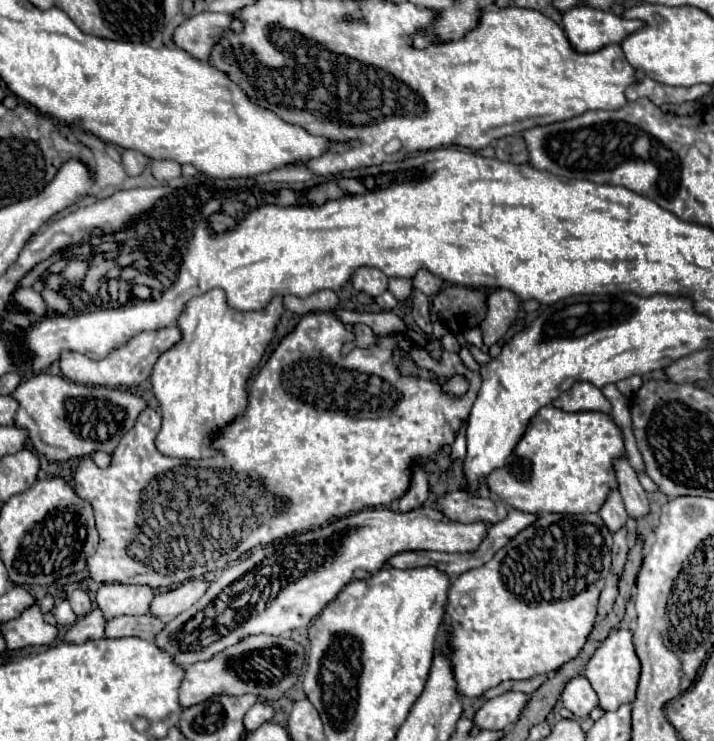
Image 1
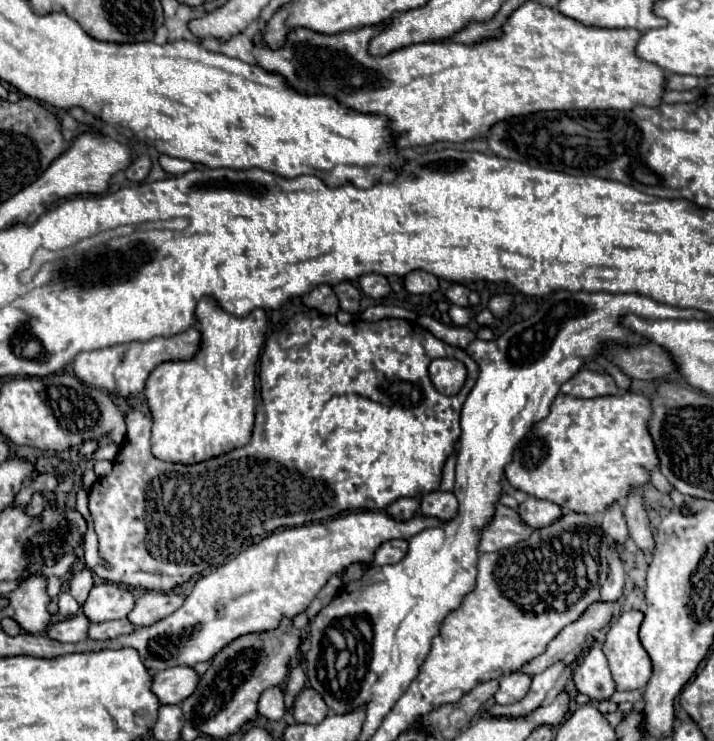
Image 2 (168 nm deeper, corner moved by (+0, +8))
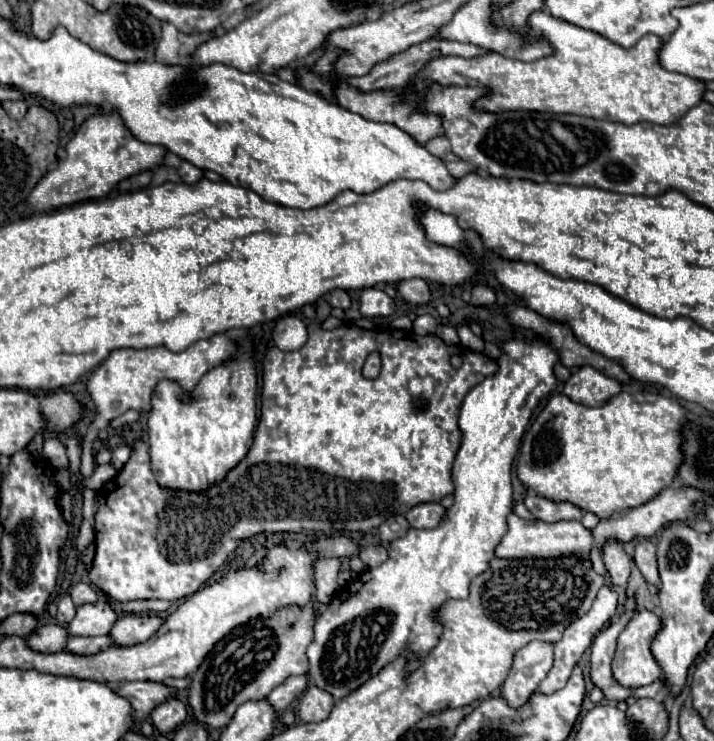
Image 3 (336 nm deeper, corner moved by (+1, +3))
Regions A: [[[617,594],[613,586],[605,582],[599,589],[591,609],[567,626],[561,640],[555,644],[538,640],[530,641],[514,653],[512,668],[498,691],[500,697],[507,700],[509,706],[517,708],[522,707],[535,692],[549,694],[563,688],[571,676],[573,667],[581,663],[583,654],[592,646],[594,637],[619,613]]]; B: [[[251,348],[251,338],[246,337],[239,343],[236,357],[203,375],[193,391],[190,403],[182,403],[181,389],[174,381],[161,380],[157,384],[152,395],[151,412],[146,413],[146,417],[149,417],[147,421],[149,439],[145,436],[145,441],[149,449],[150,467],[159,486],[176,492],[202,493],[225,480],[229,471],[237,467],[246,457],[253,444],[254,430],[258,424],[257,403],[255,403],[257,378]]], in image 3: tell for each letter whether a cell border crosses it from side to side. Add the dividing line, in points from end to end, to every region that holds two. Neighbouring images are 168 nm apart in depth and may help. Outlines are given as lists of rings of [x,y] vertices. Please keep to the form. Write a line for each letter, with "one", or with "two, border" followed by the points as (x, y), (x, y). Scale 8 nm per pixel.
A: two, border (554, 644), (552, 666), (538, 685), (536, 691)
B: one

